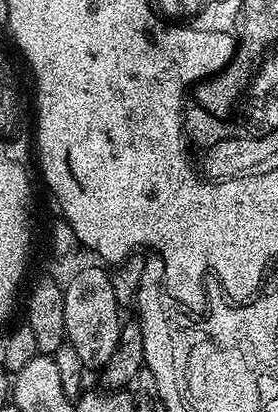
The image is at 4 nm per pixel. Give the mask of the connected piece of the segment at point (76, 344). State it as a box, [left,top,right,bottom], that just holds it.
[62,264,121,371]

